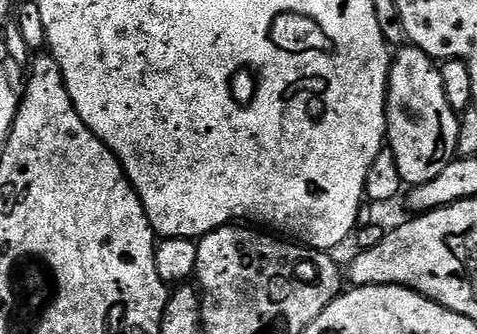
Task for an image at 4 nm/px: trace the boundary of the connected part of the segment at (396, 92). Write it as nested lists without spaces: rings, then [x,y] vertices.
[[[409,44],[401,47],[393,55],[390,64],[390,87],[386,90],[386,137],[388,148],[396,156],[403,183],[419,186],[444,172],[448,163],[454,161],[458,153],[459,111],[448,104],[444,94],[444,80],[439,63],[429,58],[422,50]]]

